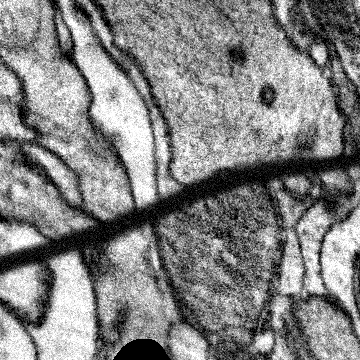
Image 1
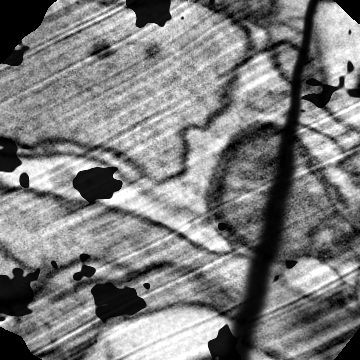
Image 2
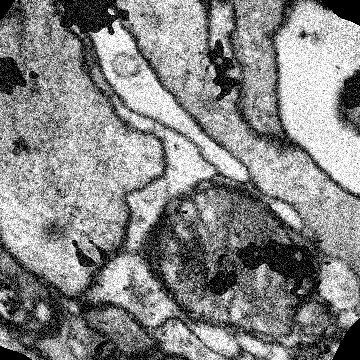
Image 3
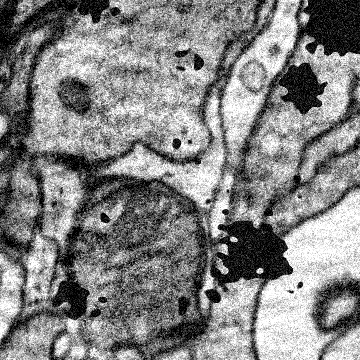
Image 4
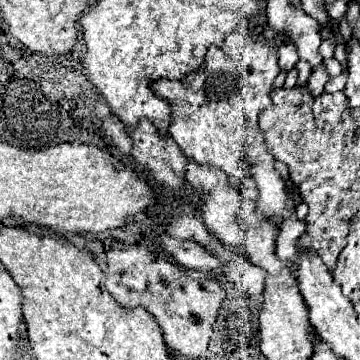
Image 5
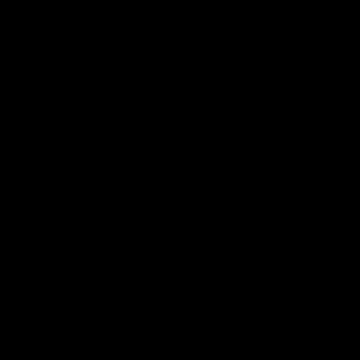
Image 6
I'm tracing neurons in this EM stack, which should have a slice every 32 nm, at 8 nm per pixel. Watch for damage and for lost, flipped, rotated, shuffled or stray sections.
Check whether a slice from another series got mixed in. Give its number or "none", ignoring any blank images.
5

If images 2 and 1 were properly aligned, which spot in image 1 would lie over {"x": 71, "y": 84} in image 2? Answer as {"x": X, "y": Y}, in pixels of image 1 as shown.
{"x": 192, "y": 49}

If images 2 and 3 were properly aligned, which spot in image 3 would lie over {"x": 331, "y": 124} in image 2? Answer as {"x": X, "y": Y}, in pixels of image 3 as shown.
{"x": 197, "y": 354}

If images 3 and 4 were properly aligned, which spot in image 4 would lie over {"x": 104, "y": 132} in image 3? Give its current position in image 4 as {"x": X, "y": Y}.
{"x": 184, "y": 90}

